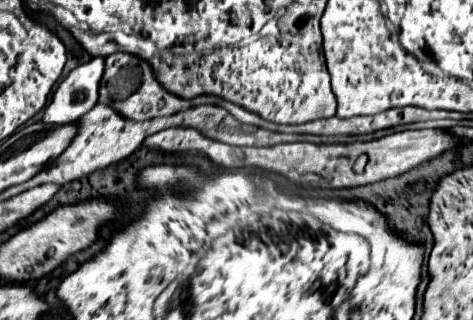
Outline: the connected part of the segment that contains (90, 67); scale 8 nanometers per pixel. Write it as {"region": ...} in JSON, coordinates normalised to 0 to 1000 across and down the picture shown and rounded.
{"region":[[[201,175],[150,219],[146,238],[129,250],[121,281],[112,288],[108,325],[95,338],[91,356],[91,381],[142,388],[184,356],[209,313],[209,256],[218,238],[218,213],[222,181]]]}

